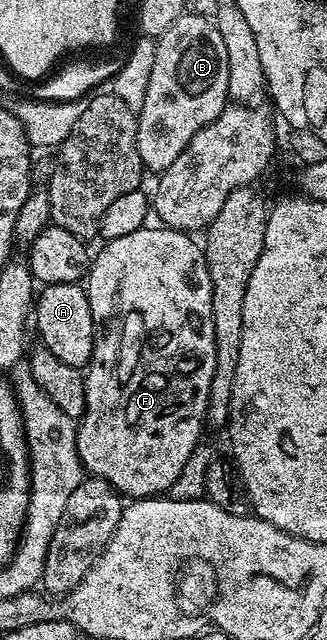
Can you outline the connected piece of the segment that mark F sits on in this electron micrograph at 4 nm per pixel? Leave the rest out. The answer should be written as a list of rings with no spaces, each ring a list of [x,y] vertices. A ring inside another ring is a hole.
[[[145,228],[130,232],[130,236],[107,239],[97,254],[95,251],[86,275],[92,319],[102,324],[90,371],[104,394],[89,395],[89,405],[94,410],[96,406],[96,418],[92,412],[85,413],[82,426],[88,430],[83,426],[77,433],[76,447],[89,475],[107,479],[121,495],[129,494],[132,500],[171,491],[174,480],[186,468],[186,460],[196,453],[201,445],[200,432],[206,424],[210,384],[216,367],[212,285],[201,243],[183,230],[159,229]],[[108,342],[112,345],[112,362],[120,382],[108,382]]]

